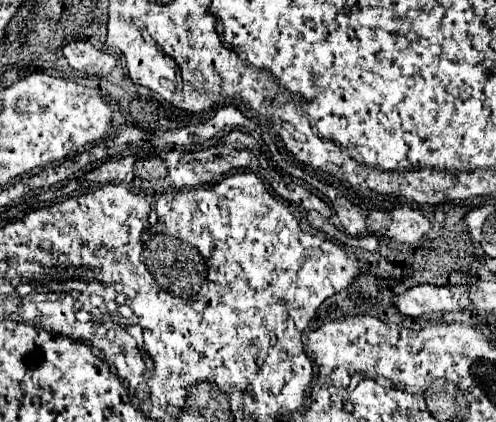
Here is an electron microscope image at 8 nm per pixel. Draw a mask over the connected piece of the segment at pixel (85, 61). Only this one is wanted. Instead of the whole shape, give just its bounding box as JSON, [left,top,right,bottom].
[63,42,115,76]

